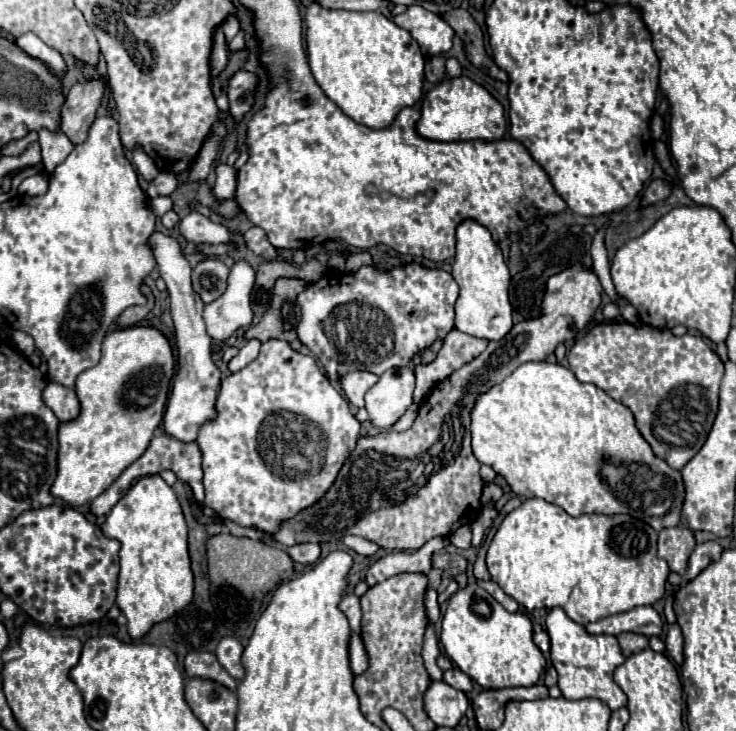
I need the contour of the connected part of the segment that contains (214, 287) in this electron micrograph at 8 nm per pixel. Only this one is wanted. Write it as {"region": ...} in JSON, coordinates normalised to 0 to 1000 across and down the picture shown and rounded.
{"region":[[[280,353],[266,361],[261,369],[261,391],[264,399],[274,408],[277,416],[291,413],[307,397],[313,367],[296,353]]]}

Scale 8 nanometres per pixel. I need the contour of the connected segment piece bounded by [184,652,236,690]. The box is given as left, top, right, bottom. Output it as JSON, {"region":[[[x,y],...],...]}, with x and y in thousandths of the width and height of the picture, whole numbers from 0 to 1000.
{"region":[[[258,892],[250,903],[250,917],[258,927],[285,927],[304,936],[313,944],[321,944],[321,930],[302,914],[302,908],[288,892]]]}

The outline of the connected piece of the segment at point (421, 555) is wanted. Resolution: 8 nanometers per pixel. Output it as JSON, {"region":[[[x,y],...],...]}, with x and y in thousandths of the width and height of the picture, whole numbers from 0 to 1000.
{"region":[[[587,736],[565,755],[533,755],[511,766],[500,782],[497,782],[497,799],[508,802],[514,796],[522,796],[530,788],[538,788],[543,782],[576,782],[582,785],[587,777],[587,758],[609,747],[606,736]]]}

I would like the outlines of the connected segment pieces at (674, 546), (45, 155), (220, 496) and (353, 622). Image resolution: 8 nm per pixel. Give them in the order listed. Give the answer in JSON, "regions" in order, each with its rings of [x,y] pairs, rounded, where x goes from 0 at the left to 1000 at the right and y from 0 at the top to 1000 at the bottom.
{"regions":[[[[932,720],[918,722],[902,722],[894,731],[894,761],[902,763],[913,782],[921,782],[924,788],[932,785],[935,763],[946,747],[943,728]]],[[[54,178],[54,202],[57,202],[57,224],[65,238],[73,235],[79,224],[87,222],[87,216],[98,208],[101,197],[90,189],[84,181],[68,181],[68,178]]],[[[364,465],[361,471],[356,471],[353,487],[342,498],[337,498],[332,506],[326,506],[321,512],[313,512],[310,517],[302,520],[296,547],[293,547],[293,561],[296,561],[296,572],[288,575],[288,577],[280,577],[272,585],[272,594],[266,599],[266,605],[274,616],[274,643],[277,643],[277,668],[280,668],[277,689],[283,695],[288,695],[296,703],[296,709],[302,709],[302,711],[321,714],[323,720],[348,720],[348,722],[361,725],[361,728],[364,725],[372,728],[378,722],[380,711],[397,709],[410,695],[424,692],[451,665],[451,659],[457,657],[459,643],[465,640],[465,635],[476,624],[476,618],[481,616],[484,602],[489,596],[489,577],[476,566],[473,550],[451,531],[446,517],[435,509],[429,492],[424,487],[413,487],[408,482],[399,482],[394,476],[394,471],[386,468],[386,465]]],[[[470,813],[470,815],[465,818],[462,829],[465,829],[465,837],[470,840],[470,845],[473,845],[473,851],[476,851],[476,859],[486,867],[486,865],[489,865],[489,845],[492,845],[486,815],[484,815],[484,813]]]]}

